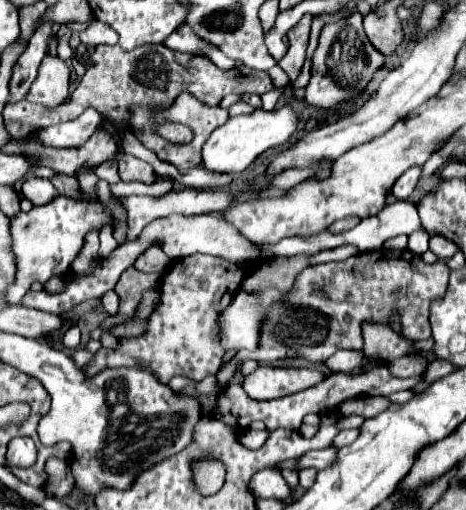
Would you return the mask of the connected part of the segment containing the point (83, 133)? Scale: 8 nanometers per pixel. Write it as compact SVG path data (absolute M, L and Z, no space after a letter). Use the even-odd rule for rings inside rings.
M86 109L80 117L60 123L60 125L52 125L44 131L40 131L38 135L44 139L46 145L52 147L80 147L84 145L90 135L100 127L100 115L94 109Z

